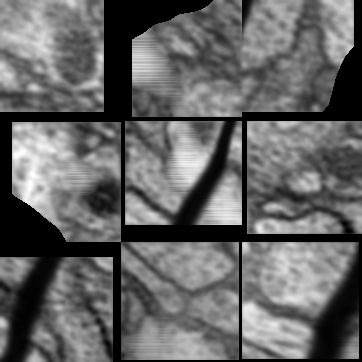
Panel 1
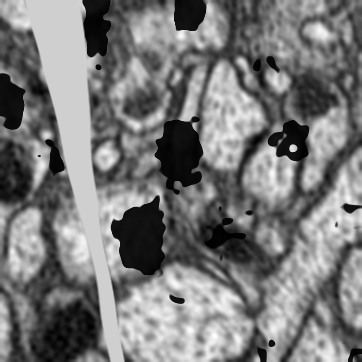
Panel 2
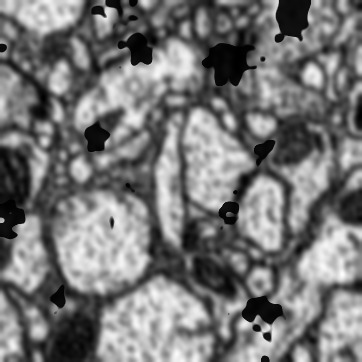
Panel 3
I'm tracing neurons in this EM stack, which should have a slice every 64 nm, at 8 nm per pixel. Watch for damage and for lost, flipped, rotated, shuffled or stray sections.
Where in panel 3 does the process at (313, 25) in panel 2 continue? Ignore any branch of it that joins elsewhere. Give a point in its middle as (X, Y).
(316, 78)

